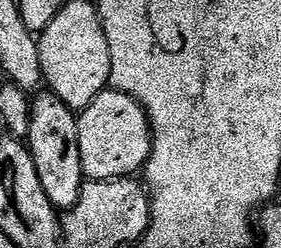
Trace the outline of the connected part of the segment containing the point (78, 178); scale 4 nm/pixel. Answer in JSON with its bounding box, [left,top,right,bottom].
[27,89,86,213]

